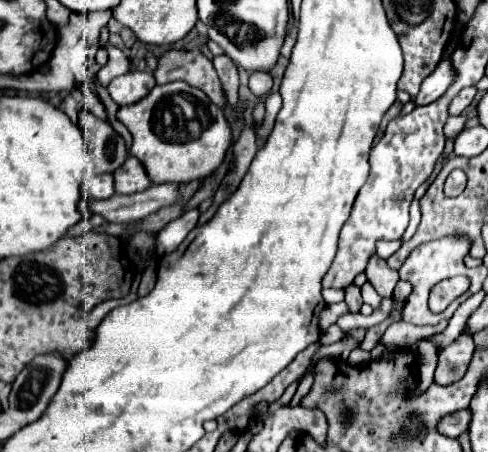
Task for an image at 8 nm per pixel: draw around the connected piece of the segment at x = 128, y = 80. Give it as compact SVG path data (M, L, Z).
M129 72L119 78L113 78L107 90L119 106L125 106L125 104L135 104L137 100L147 96L153 86L155 78L151 72Z

